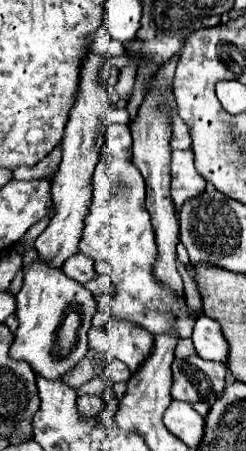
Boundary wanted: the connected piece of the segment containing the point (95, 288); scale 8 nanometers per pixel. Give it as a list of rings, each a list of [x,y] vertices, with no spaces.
[[[95,276],[93,280],[89,280],[89,282],[85,284],[85,288],[93,294],[95,300],[97,300],[101,294],[105,294],[105,292],[103,292],[103,282],[109,286],[109,294],[113,294],[113,286],[111,286],[111,280],[109,280],[107,276]]]

